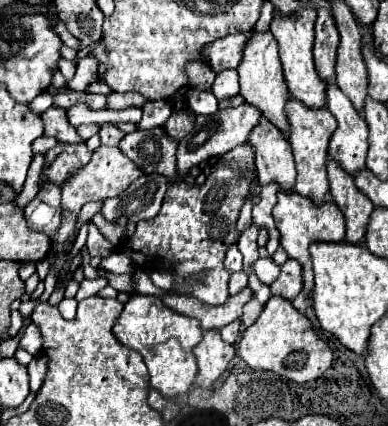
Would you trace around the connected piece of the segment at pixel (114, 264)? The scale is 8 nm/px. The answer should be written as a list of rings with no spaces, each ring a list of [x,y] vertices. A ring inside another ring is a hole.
[[[113,253],[111,257],[103,259],[99,267],[116,274],[132,274],[136,270],[133,261],[125,253]]]

